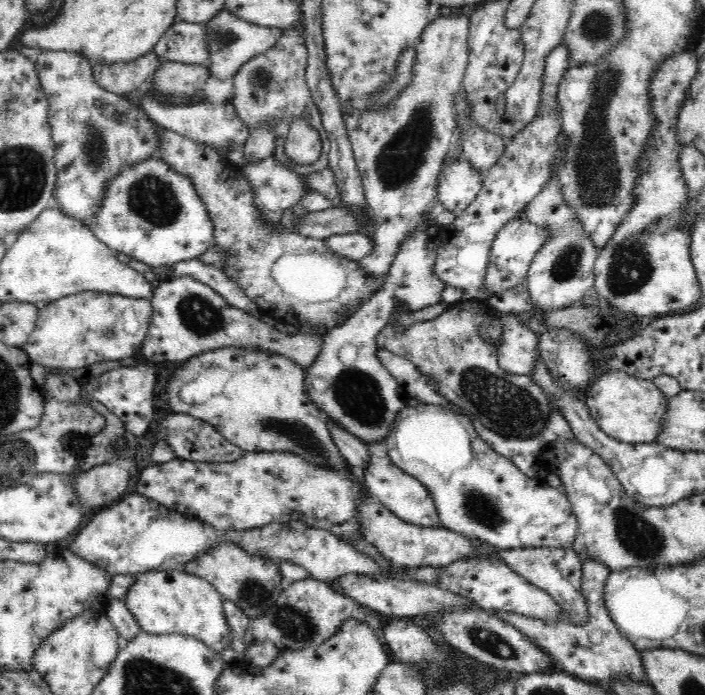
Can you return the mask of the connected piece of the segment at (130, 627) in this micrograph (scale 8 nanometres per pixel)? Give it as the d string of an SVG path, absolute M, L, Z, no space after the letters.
M111 595L108 596L107 608L102 616L110 619L113 627L117 630L120 648L124 648L141 631L138 621L129 611L124 599L118 600Z

